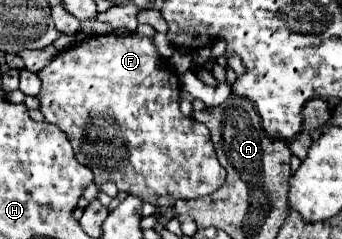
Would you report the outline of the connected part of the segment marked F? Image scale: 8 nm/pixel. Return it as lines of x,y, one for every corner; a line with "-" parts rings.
121,31
108,35
88,37
82,42
76,43
69,50
59,52
51,60
51,64
45,66
39,72
39,80
43,82
41,92
39,92
39,102
41,102
39,110
43,112
43,116
45,116
47,122
59,126
67,134
67,138
69,138
69,142
71,142
71,146
75,150
77,160
93,170
97,184
103,184
103,182
111,180
111,182
117,184
117,188
121,192
135,194
141,200
151,202
157,208
173,208
175,200
179,200
179,198
201,198
201,196
207,196
207,194
215,192
219,186
223,186
223,182
225,182
225,170
223,170
223,166
217,160
217,154
215,154
209,130
207,130
207,126
197,124
195,120
191,120
189,116
185,116
179,110
179,104
177,104
177,100
179,100
179,90
177,90
179,88
179,80
177,80
177,76
175,76
175,72
171,68
163,68
163,66
159,68
159,54
157,54
151,38
137,36
136,32
126,32
125,34

